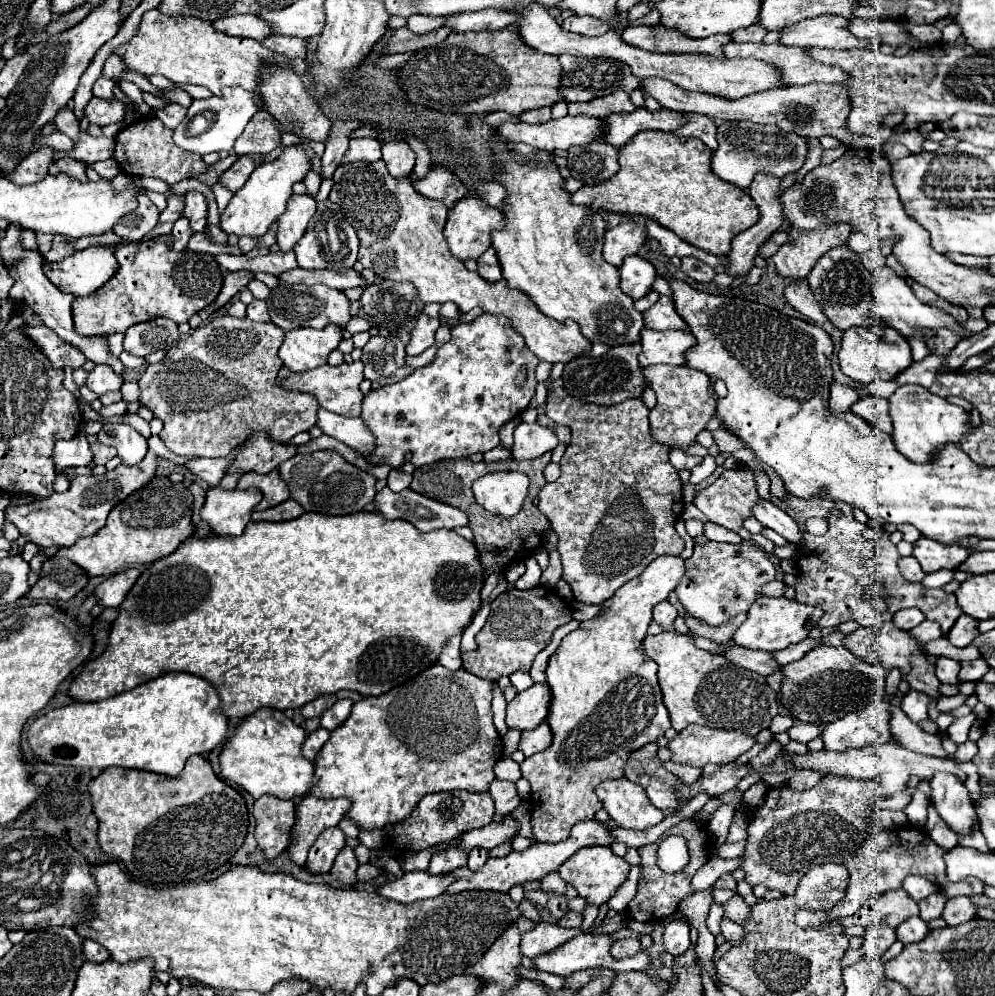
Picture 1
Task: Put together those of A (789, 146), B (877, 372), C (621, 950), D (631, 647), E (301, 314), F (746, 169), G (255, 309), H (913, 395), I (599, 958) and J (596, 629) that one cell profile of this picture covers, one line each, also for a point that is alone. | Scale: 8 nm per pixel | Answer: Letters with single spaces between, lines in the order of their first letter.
A F
B
C
D J
E
G
H
I

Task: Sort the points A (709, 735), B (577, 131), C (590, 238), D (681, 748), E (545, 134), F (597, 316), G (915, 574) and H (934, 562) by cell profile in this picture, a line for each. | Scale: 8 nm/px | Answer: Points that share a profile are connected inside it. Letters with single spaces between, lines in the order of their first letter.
A D
B E
C F
G
H

